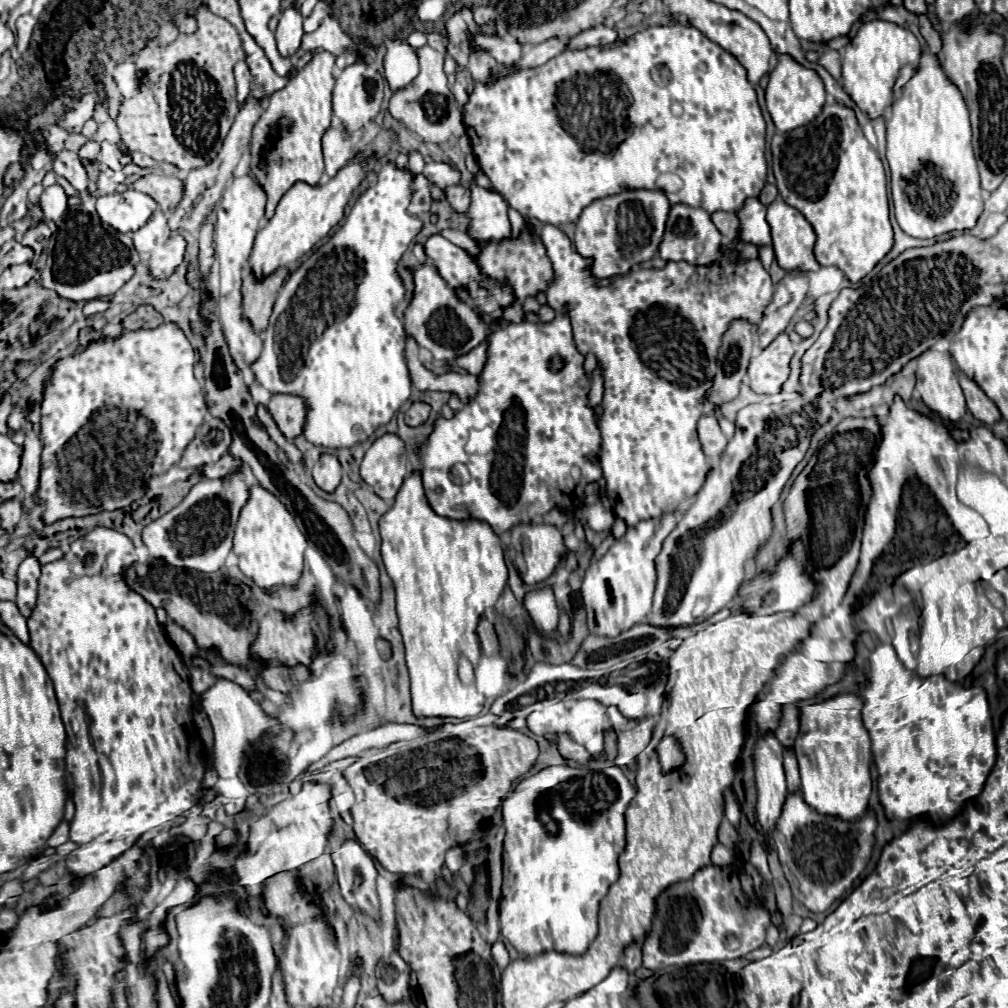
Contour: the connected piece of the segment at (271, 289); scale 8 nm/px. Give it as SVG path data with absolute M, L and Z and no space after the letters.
M278 268L272 276L266 276L264 280L256 280L256 276L252 276L252 272L244 270L242 306L244 306L244 316L252 322L254 330L258 330L258 332L266 330L276 294L278 294L280 286L284 284L286 276L288 276L288 268Z

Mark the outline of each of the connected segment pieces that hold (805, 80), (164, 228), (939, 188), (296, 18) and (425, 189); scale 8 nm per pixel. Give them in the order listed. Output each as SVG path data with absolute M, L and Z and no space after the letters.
M776 54L776 66L772 68L770 80L766 86L766 108L780 132L794 130L794 128L804 126L810 120L814 120L826 102L824 96L826 96L824 84L820 80L820 76L816 74L816 70L804 68L802 64L792 60L792 56Z
M156 210L150 220L132 234L138 252L150 254L150 272L156 278L170 276L184 260L186 242L166 224L162 210Z
M922 50L918 68L914 76L904 86L904 92L890 106L890 116L886 120L886 160L890 166L890 190L896 212L898 226L916 238L936 238L956 230L974 228L982 212L982 190L980 176L976 168L976 158L972 152L972 132L968 120L968 108L960 90L948 80L948 74L942 68L942 62L936 54Z
M290 4L282 16L280 16L280 22L278 22L278 28L276 28L276 42L278 42L278 50L282 56L294 56L298 46L300 46L300 40L304 36L304 30L302 30L302 14L300 14L300 8L296 4Z
M414 174L412 200L410 200L408 212L412 212L414 216L426 214L426 212L430 212L430 204L432 204L432 198L430 198L430 182L428 182L428 178L424 174Z

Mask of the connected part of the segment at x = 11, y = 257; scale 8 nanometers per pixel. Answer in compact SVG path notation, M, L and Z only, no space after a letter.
M16 244L4 258L6 258L6 260L4 260L6 266L12 266L12 264L24 264L24 262L32 262L34 252L32 252L32 248L28 248L28 246Z

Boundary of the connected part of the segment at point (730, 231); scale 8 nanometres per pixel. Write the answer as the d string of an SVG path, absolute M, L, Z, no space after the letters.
M712 212L710 218L724 238L736 238L736 234L738 234L736 214L732 214L732 212Z

